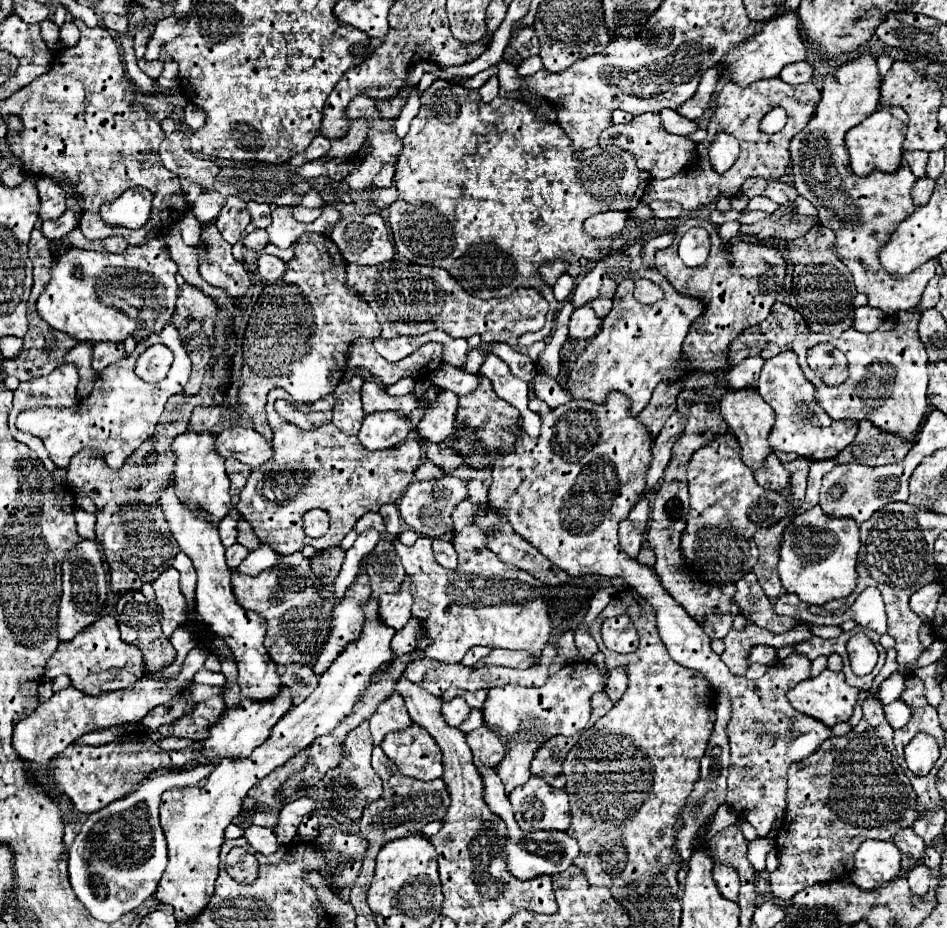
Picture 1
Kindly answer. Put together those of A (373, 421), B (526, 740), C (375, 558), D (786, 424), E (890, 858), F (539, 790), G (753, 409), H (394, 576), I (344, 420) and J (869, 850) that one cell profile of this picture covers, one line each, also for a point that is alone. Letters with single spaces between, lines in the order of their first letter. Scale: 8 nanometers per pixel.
A
B
C H
D
E J
F
G
I

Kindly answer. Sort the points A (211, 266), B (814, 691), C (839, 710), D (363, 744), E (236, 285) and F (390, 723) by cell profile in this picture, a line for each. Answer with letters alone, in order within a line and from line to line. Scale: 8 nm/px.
A E
B C
D
F

